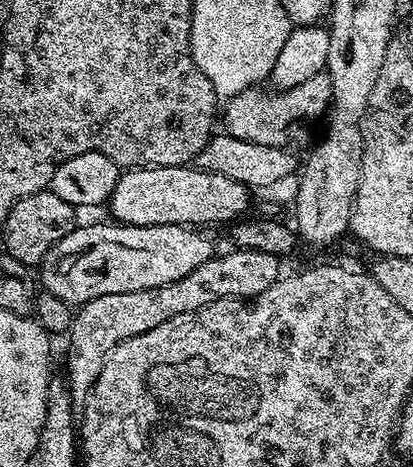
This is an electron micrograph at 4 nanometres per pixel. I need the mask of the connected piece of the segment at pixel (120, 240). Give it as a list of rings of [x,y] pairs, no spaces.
[[[79,224],[71,233],[64,235],[60,243],[53,245],[44,255],[40,272],[40,285],[45,292],[64,299],[72,307],[86,305],[92,299],[100,299],[100,295],[124,295],[128,291],[144,291],[152,287],[164,287],[168,283],[176,283],[176,279],[184,279],[184,275],[192,275],[196,267],[208,263],[215,256],[214,241],[198,227],[188,225],[110,225]]]

